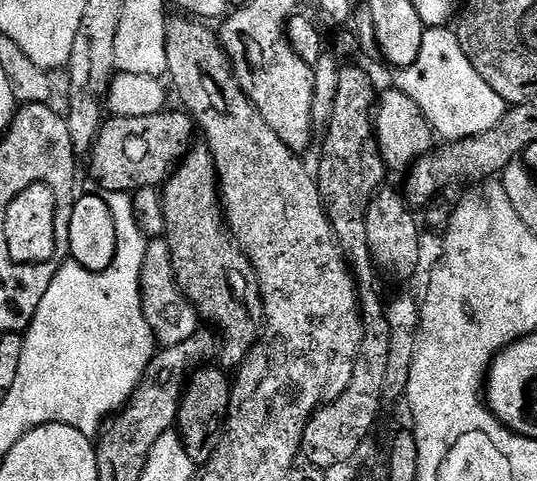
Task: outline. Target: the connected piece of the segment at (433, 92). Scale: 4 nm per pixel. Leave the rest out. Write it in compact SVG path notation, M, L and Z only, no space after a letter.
M430 27L426 30L426 38L422 40L422 50L414 65L409 66L409 92L416 98L422 113L431 121L434 131L444 139L461 139L475 137L492 131L508 112L508 102L498 94L484 79L484 75L474 66L473 59L462 46L462 39L450 27Z

